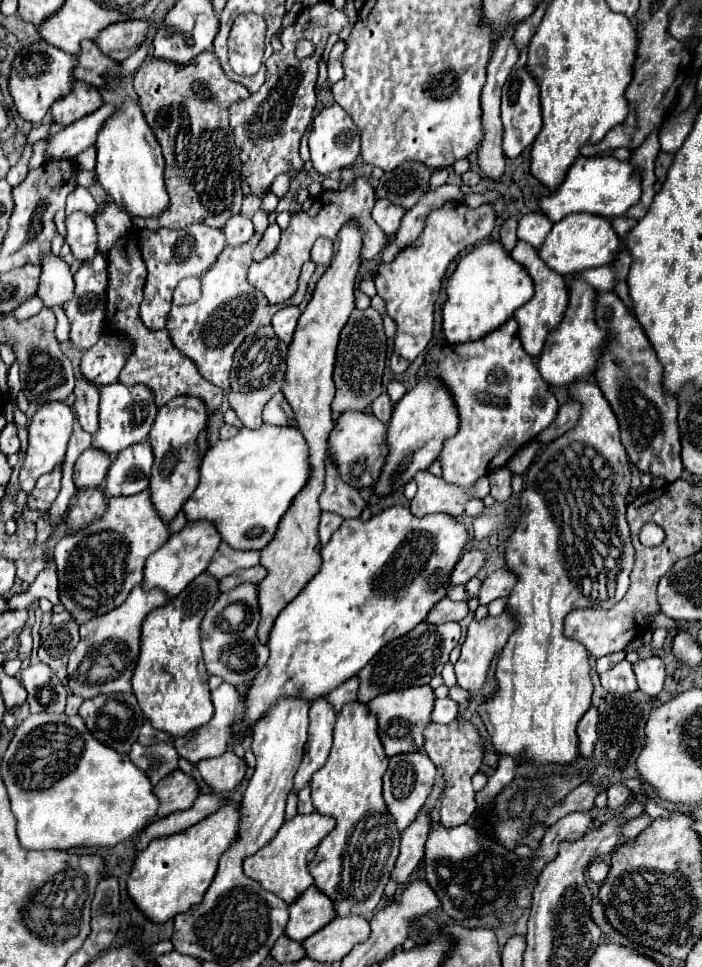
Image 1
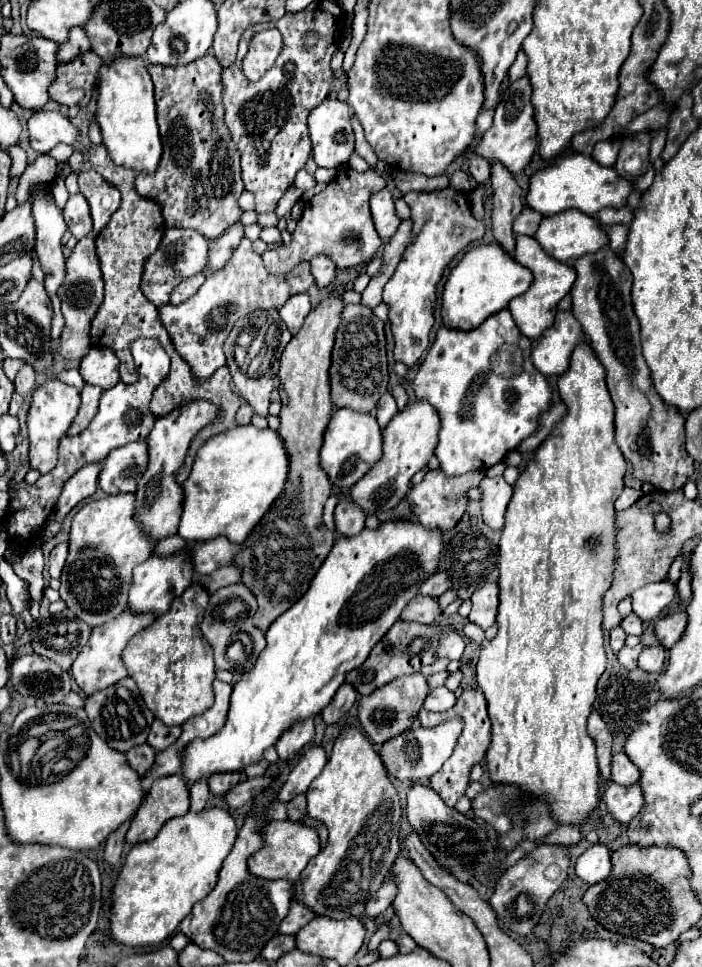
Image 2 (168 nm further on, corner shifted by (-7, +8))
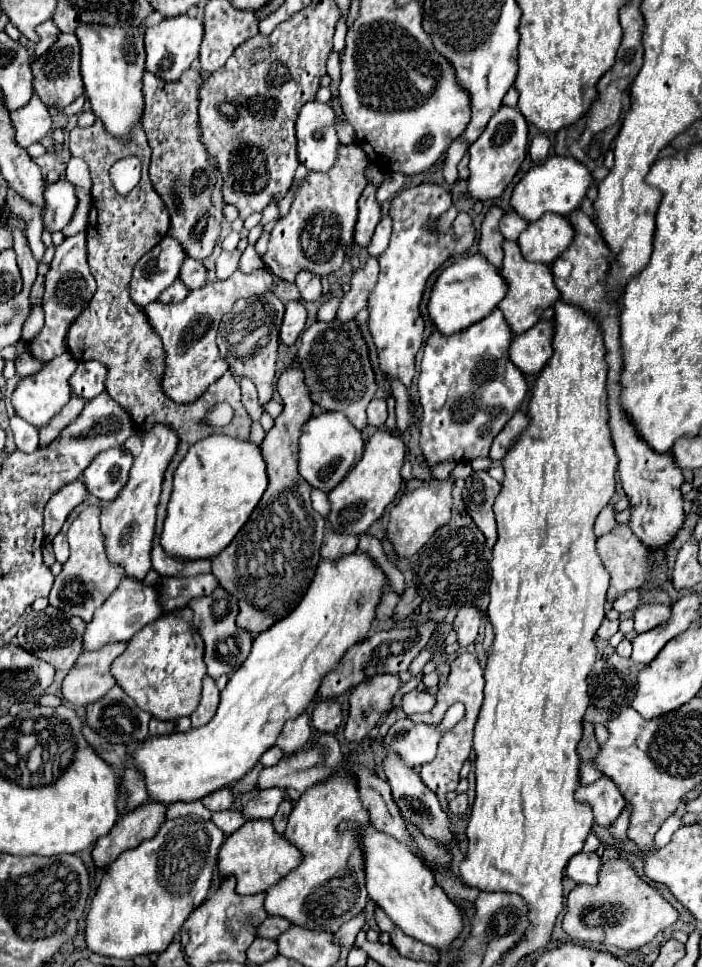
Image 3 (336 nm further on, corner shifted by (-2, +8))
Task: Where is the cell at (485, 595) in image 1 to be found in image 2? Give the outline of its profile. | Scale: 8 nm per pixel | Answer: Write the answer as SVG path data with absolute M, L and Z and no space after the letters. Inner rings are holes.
M486 582L472 594L472 612L468 616L470 622L476 622L484 630L494 624L498 602L500 602L500 588L498 582Z

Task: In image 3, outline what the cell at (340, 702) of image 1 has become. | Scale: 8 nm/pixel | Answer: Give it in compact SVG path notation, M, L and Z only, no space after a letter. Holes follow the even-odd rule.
M323 700L315 706L311 722L317 730L321 732L337 732L337 728L341 726L341 708L335 700Z

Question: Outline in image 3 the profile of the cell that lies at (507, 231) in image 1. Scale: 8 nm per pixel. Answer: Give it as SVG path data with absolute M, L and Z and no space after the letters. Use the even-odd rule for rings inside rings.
M491 208L481 224L481 236L479 236L479 254L495 268L499 268L503 262L503 250L501 250L503 236L499 232L501 216L503 216L501 208Z

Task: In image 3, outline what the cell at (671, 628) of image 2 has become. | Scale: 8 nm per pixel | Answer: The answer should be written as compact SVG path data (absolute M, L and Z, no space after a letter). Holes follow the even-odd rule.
M641 604L639 610L635 610L635 632L643 634L647 630L653 630L655 626L663 624L671 616L671 606L665 604Z

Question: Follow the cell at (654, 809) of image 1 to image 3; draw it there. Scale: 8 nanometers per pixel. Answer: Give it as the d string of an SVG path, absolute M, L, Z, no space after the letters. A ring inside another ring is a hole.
M605 776L589 786L579 786L579 790L575 792L575 800L589 802L591 812L595 816L595 824L599 826L609 826L625 806L621 792Z

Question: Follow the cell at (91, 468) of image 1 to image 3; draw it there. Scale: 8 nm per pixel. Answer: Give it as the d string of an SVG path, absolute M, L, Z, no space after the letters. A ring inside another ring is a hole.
M75 480L61 490L57 490L45 506L45 538L51 542L59 530L63 528L67 516L79 506L87 496L87 488L83 488L81 480Z

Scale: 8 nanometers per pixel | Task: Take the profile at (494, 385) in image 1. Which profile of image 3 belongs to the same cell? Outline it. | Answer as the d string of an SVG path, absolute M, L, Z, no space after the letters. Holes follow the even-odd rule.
M495 308L489 316L469 326L463 332L445 336L441 332L433 332L427 340L423 360L421 360L421 376L419 376L419 396L421 396L421 450L429 466L453 458L455 462L471 462L473 458L483 458L489 454L489 446L493 438L501 432L501 428L511 420L511 416L519 410L521 402L527 396L527 384L519 368L509 360L509 344L511 330L503 318L503 312Z

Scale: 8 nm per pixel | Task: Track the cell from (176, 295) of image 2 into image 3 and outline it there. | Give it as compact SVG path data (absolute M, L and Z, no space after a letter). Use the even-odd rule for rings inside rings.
M175 280L167 290L163 290L163 294L159 296L159 302L163 304L173 304L173 302L181 302L185 300L189 294L189 290L183 286L181 280Z

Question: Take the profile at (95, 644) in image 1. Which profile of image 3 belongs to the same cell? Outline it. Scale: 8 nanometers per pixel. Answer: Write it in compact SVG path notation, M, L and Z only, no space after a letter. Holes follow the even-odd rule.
M111 644L97 652L81 652L75 666L63 680L63 698L67 702L71 702L73 706L87 706L89 702L97 702L99 698L103 698L103 694L107 694L107 690L111 690L115 686L115 678L109 672L111 662L123 654L125 646L127 644Z

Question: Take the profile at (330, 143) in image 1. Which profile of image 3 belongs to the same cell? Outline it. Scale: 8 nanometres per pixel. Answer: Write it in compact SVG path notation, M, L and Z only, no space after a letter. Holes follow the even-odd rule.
M313 100L301 108L295 122L297 158L307 170L313 172L331 170L339 146L333 120L335 112L329 104Z

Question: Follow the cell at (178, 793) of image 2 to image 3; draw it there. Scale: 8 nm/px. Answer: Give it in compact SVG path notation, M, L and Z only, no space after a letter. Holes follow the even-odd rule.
M147 802L137 806L127 816L121 816L109 834L101 836L91 852L97 868L107 868L125 850L139 846L143 840L151 840L161 822L165 822L165 806L159 802Z

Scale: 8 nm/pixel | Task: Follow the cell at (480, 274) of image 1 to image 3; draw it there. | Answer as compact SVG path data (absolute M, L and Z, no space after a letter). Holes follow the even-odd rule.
M481 254L459 258L439 274L427 306L429 318L433 320L439 332L457 334L467 326L485 318L503 300L505 292L507 292L507 284L503 282L499 270L487 264L485 258L481 258Z

